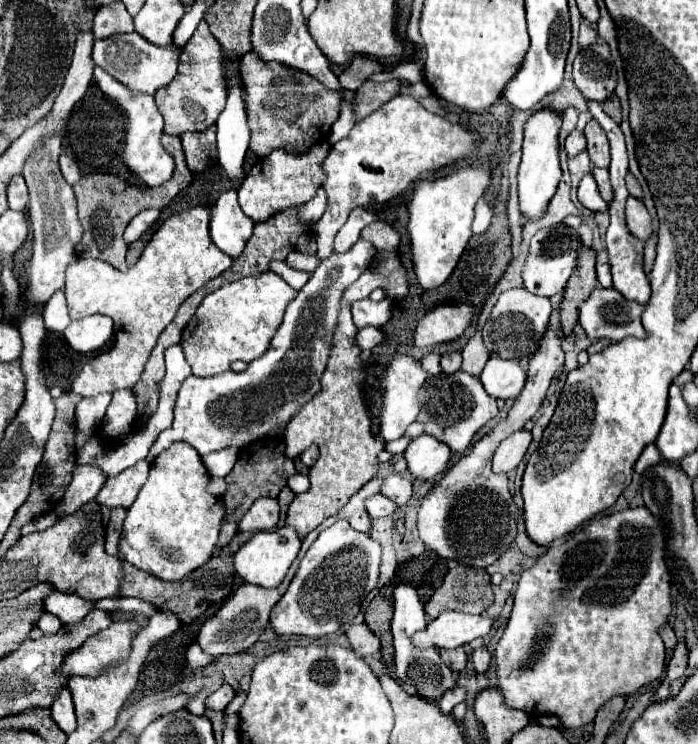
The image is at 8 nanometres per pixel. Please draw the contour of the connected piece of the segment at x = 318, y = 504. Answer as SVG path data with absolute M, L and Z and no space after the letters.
M369 267L351 287L345 289L341 299L339 323L331 347L331 359L321 377L321 391L303 407L295 421L291 421L285 429L287 457L299 457L309 445L317 445L321 449L319 463L313 467L313 475L317 477L309 479L311 487L307 493L295 495L287 513L287 525L299 531L301 539L305 539L305 535L309 535L327 517L337 515L347 505L347 501L379 471L377 455L385 449L385 441L379 441L375 439L375 435L371 435L371 415L361 391L361 383L365 381L361 349L355 345L357 327L353 325L349 311L349 305L353 301L369 297L373 289L383 289L385 295L393 301L405 299L409 293L407 271L399 267L395 273L385 277L375 267Z

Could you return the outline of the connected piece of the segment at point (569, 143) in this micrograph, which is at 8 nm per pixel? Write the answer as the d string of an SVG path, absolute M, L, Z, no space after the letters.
M581 131L569 133L569 137L567 137L567 141L565 141L565 151L567 151L567 155L569 155L569 157L575 157L575 155L579 155L583 149L585 149L585 135L583 135Z

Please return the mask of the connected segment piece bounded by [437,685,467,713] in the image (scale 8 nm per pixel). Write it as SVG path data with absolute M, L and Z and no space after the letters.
M453 685L451 689L447 689L447 693L443 695L443 699L437 701L437 705L441 707L443 713L451 713L451 709L453 709L457 703L465 701L465 697L467 697L467 689L461 687L461 685Z

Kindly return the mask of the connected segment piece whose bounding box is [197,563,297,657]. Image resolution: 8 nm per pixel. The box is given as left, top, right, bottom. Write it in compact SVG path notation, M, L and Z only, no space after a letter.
M293 563L291 569L289 569L289 575L283 579L283 583L279 587L273 587L273 589L265 589L265 587L259 587L259 585L241 585L233 597L229 597L223 607L203 623L201 631L199 631L199 645L205 653L213 655L213 657L219 657L219 655L233 655L233 653L239 653L247 647L251 647L259 635L263 633L263 629L267 627L269 623L269 611L273 609L273 605L283 597L283 593L287 591L289 587L289 581L291 577L295 575L297 571L297 565Z

